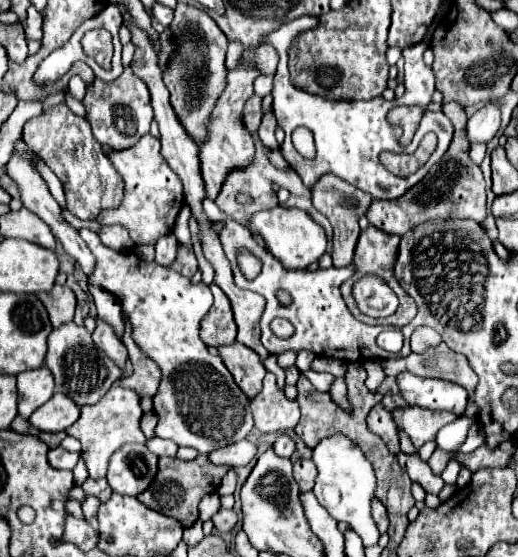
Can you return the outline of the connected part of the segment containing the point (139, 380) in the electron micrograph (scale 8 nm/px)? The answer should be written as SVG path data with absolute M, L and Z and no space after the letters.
M126 321L126 333L124 333L124 345L128 349L128 355L132 359L132 367L134 367L134 375L130 377L121 378L118 383L126 389L132 389L136 391L140 397L152 397L158 389L158 383L160 383L160 369L156 367L154 361L150 361L138 347L136 343L132 341L130 337L130 325Z

